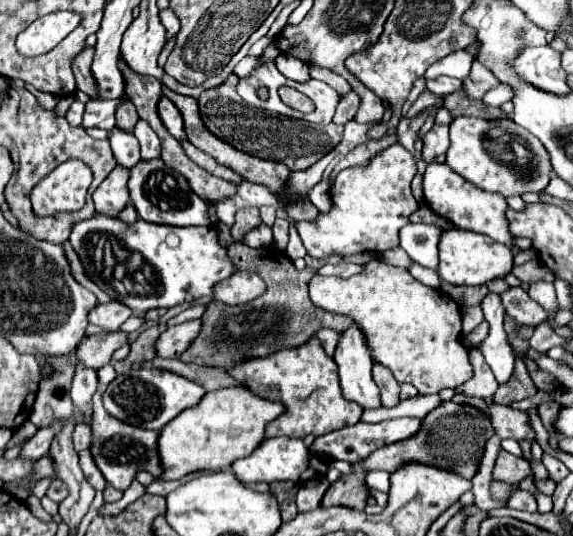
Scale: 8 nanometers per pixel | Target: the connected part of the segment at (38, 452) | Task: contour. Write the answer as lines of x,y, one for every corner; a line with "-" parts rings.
51,425
51,429
39,429
33,439
23,447
21,455
27,459
39,459
47,455
51,447
51,437
55,437
55,433
59,433
59,425

